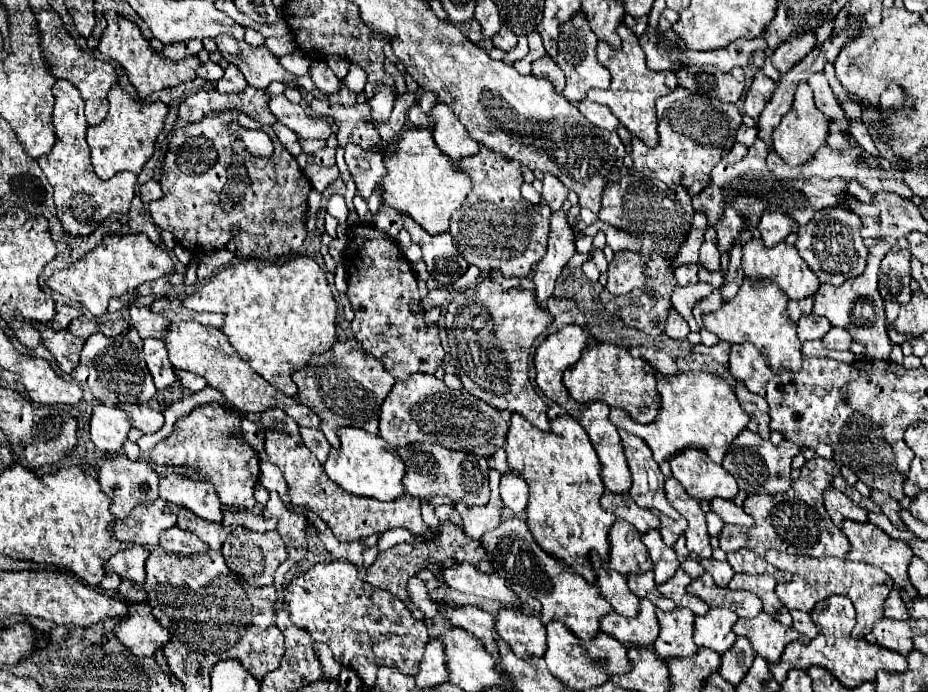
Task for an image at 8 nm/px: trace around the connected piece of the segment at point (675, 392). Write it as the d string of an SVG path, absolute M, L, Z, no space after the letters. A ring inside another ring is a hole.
M684 372L674 376L664 376L658 380L658 390L662 394L660 414L650 424L638 424L620 408L610 410L610 422L638 438L642 438L654 454L658 464L670 460L674 454L686 448L704 450L712 462L720 464L732 440L748 426L748 414L742 410L732 386L706 372Z

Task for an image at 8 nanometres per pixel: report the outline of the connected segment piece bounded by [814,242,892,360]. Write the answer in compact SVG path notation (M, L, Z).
M878 242L874 246L868 248L868 264L866 270L856 276L846 280L840 286L832 286L832 284L822 284L818 288L818 292L814 294L814 314L826 316L830 320L832 326L840 326L844 330L850 332L854 342L860 342L866 348L866 358L878 358L878 360L888 360L892 344L890 338L886 334L886 318L884 318L884 300L880 298L878 292L878 268L880 262L884 258L886 252L892 250L892 244L888 242Z

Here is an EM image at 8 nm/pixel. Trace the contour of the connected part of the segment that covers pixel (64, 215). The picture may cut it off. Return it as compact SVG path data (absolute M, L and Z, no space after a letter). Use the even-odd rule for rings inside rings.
M58 80L54 84L52 124L56 132L56 144L50 150L50 154L38 158L38 164L54 188L56 212L64 230L72 236L90 236L96 230L96 226L108 216L126 214L130 210L136 176L122 172L104 182L94 174L90 164L90 148L86 142L88 124L84 118L84 102L80 98L80 92L66 80Z

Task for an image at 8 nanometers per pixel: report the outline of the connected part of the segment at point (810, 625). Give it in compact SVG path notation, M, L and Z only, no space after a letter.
M792 610L790 614L792 614L792 618L794 618L794 624L792 624L794 630L798 630L800 634L806 634L808 638L816 638L816 636L818 636L818 628L814 626L814 622L812 622L812 618L810 618L808 612Z

